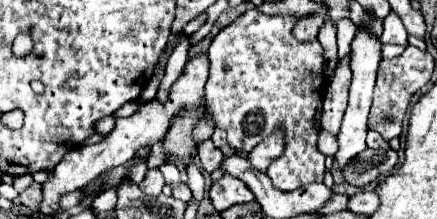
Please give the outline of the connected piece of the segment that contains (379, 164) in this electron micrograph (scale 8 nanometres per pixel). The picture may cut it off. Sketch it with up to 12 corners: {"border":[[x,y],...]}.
{"border":[[365,149],[349,161],[343,177],[363,187],[397,165],[393,149]]}

